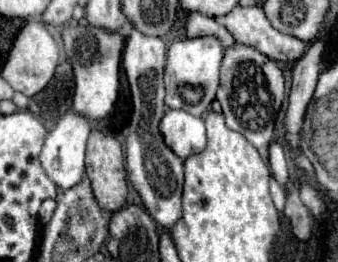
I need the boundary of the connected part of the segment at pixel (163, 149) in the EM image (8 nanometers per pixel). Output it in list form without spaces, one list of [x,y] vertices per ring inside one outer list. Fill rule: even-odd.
[[[131,30],[125,42],[123,68],[129,80],[133,114],[127,136],[127,175],[137,194],[141,196],[147,212],[165,228],[171,228],[181,218],[181,192],[183,192],[183,160],[165,144],[159,132],[159,122],[165,116],[165,92],[163,92],[163,70],[165,70],[165,40],[147,38],[139,30]]]

